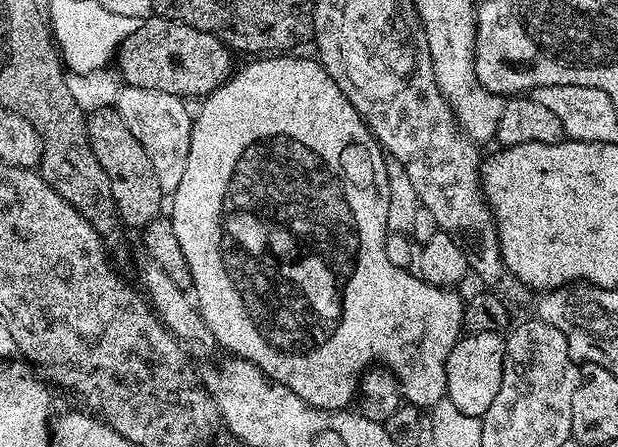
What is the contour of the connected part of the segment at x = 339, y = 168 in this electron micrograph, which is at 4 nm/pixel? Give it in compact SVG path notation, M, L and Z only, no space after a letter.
M258 56L258 57L255 57L255 58L254 58L254 59L253 59L253 60L250 60L250 61L247 61L247 62L250 62L250 63L248 63L248 64L247 64L247 66L246 66L246 67L244 67L244 68L243 68L243 70L238 70L238 69L235 69L235 70L234 70L234 71L233 71L233 73L231 73L231 75L230 75L230 77L229 77L229 78L227 78L227 79L226 79L226 82L225 82L225 83L224 83L224 84L223 84L223 85L222 85L222 86L217 86L217 87L216 87L216 88L215 88L215 90L213 90L213 91L212 91L212 92L211 92L211 93L210 93L210 94L208 94L208 95L206 95L206 97L205 97L205 98L203 98L203 99L201 99L201 102L200 102L200 105L199 105L199 106L202 106L202 107L200 107L200 108L199 108L199 110L196 110L196 113L195 113L195 114L194 114L194 115L193 115L193 119L194 119L194 127L193 127L193 128L192 128L192 144L191 144L191 145L190 145L190 147L189 147L189 148L188 148L188 165L187 165L187 167L185 167L185 168L184 168L184 176L183 176L183 177L182 177L182 179L181 179L181 180L180 180L180 188L176 188L176 189L175 189L175 190L174 190L174 193L173 193L173 195L172 195L172 201L174 201L174 203L172 203L172 204L171 204L171 206L170 206L170 203L169 203L169 206L168 206L168 217L169 217L169 220L170 220L170 223L171 223L171 224L172 224L172 228L176 228L176 240L180 240L180 249L182 249L182 250L183 250L183 252L184 252L184 260L188 260L188 268L189 268L189 269L190 269L190 271L191 271L191 272L192 272L192 298L193 298L193 301L194 301L194 302L195 302L195 303L196 303L196 305L197 305L197 307L198 307L198 314L199 314L199 315L200 315L200 316L201 316L201 317L202 317L202 319L203 319L203 320L204 320L204 324L205 324L205 325L206 325L206 332L207 332L207 335L209 335L209 337L210 337L210 338L211 338L211 339L212 339L212 338L213 338L213 337L214 337L214 338L215 338L215 340L216 340L216 341L218 341L218 342L219 342L219 344L220 344L220 345L222 345L222 346L223 346L223 348L224 348L224 349L226 349L226 351L225 351L225 353L226 353L226 354L227 354L227 355L230 355L230 356L233 356L233 357L236 357L236 358L243 358L243 359L244 359L244 360L248 360L248 361L249 361L249 362L251 362L251 363L252 363L252 364L256 364L256 368L260 368L260 372L264 372L264 373L265 373L265 374L266 374L266 375L268 375L268 376L269 376L269 378L271 378L271 379L272 379L272 380L276 380L276 381L277 381L277 382L279 382L279 383L280 383L280 384L284 384L284 388L292 388L292 392L296 392L296 396L300 396L300 400L304 400L304 401L305 401L305 402L306 402L306 403L308 403L308 405L309 405L309 406L314 406L314 407L315 407L315 408L316 408L316 409L317 409L317 410L345 410L345 409L347 409L347 407L349 407L349 406L350 406L350 405L351 405L351 403L353 403L353 402L354 402L354 401L355 401L355 398L356 398L356 395L357 395L357 392L358 392L358 381L360 381L360 379L362 379L362 375L363 375L363 374L365 374L365 373L366 373L366 371L367 371L367 370L369 370L369 369L371 369L371 367L373 367L373 366L374 366L374 365L375 365L375 364L381 364L381 365L382 365L382 366L383 366L383 367L385 367L385 369L387 369L387 370L391 370L391 372L392 372L392 373L394 373L394 375L395 375L395 376L396 376L396 380L397 380L397 381L398 381L398 383L399 383L399 384L400 384L400 388L401 388L401 389L402 389L402 396L403 396L403 399L405 399L405 401L406 401L406 402L407 402L407 403L409 403L409 405L411 405L411 406L421 406L421 407L423 407L423 408L433 408L433 407L434 407L434 406L435 406L435 405L436 405L436 404L437 404L437 403L438 403L438 402L440 402L440 401L443 401L443 399L445 399L445 398L446 398L446 361L447 361L447 360L448 360L448 356L449 356L449 355L450 355L450 353L451 353L451 352L452 352L452 348L453 348L453 347L454 347L454 346L455 346L455 345L456 345L456 344L457 344L457 343L458 343L458 339L459 339L459 338L461 338L461 337L462 337L462 335L463 335L463 333L464 333L464 327L463 327L463 324L462 324L462 307L463 307L463 305L464 305L464 298L463 298L463 295L461 295L461 296L460 296L460 295L458 295L458 294L457 294L457 293L458 293L458 292L459 292L459 291L458 291L458 290L457 290L457 289L454 289L454 288L447 288L447 287L445 287L445 286L433 286L433 285L432 285L432 284L428 284L428 283L427 283L427 282L426 282L426 281L424 281L424 279L423 279L423 278L419 278L419 277L418 277L418 275L417 275L417 273L414 273L414 272L411 272L411 271L410 271L410 270L409 270L409 269L407 269L407 267L404 267L404 266L397 266L397 265L396 265L396 264L392 264L392 260L388 260L388 252L387 252L387 251L386 251L386 236L387 236L387 233L388 233L388 227L387 227L387 225L386 225L386 221L387 221L387 220L388 220L388 200L389 200L389 199L390 199L390 185L389 185L389 184L388 184L388 172L387 172L387 171L386 171L386 167L387 167L387 165L388 165L388 158L387 158L387 155L386 155L386 154L385 154L385 153L384 153L384 151L383 151L383 149L382 149L382 147L381 147L381 146L379 146L379 145L378 145L378 140L377 140L377 138L375 138L375 137L374 137L374 133L372 133L372 131L371 131L371 130L370 130L370 129L368 129L368 127L367 127L367 126L366 126L366 121L364 121L364 119L362 119L362 118L361 118L361 116L359 116L359 114L358 114L358 113L357 113L357 112L356 112L356 108L355 108L355 107L354 107L354 105L353 105L353 104L352 104L352 103L351 103L351 102L350 102L350 101L349 101L349 100L348 100L348 96L344 96L344 92L343 92L343 91L342 91L342 90L341 90L341 89L340 89L340 87L338 87L338 85L337 85L337 84L336 84L336 80L332 80L332 76L328 76L328 72L327 72L327 71L326 71L326 69L325 69L325 68L324 68L324 67L322 67L322 63L321 63L321 62L319 62L319 61L317 61L317 60L315 60L315 59L314 59L314 58L313 58L313 57L310 57L310 58L311 58L311 59L310 59L310 58L294 58L294 57L298 57L298 56Z

